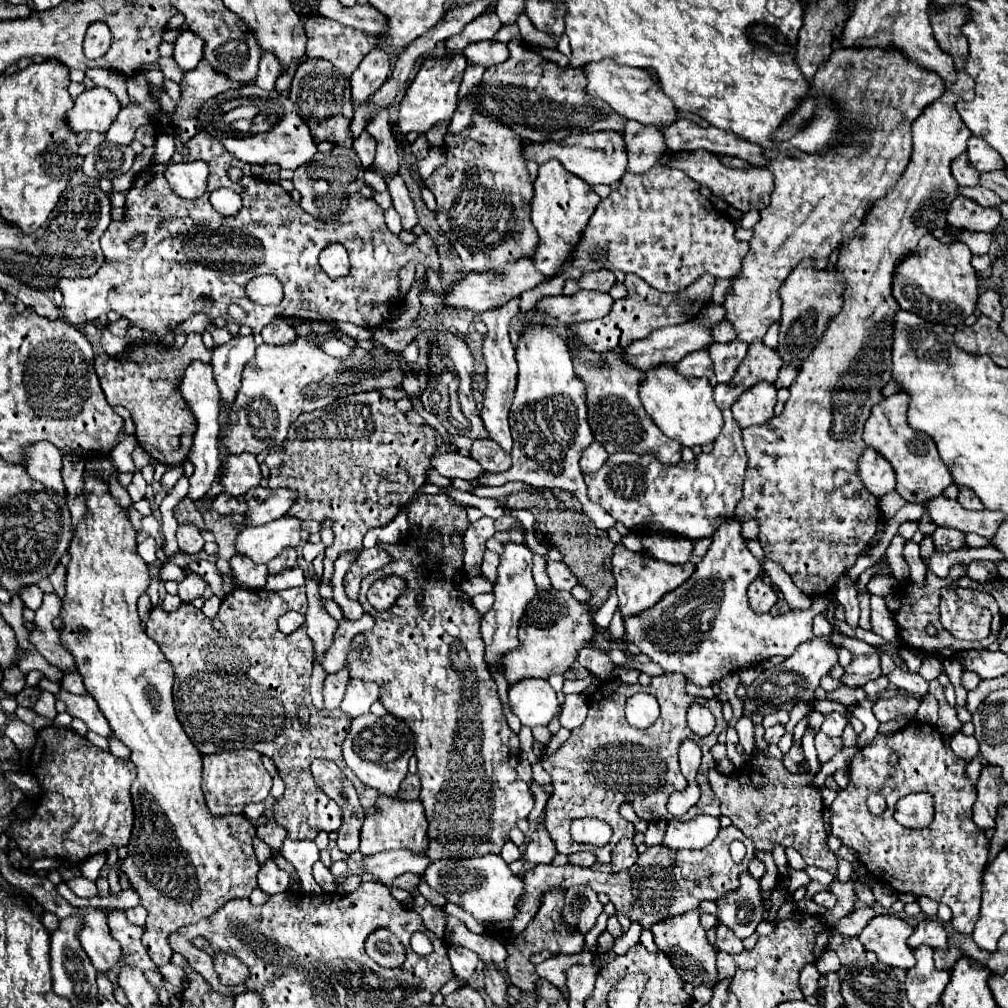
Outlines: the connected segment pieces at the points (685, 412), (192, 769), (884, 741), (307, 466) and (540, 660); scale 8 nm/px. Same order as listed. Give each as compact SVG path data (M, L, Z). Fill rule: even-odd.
M659 365L645 373L641 385L641 401L657 427L683 447L709 445L723 429L721 409L713 401L713 389L705 377L683 377L675 373L673 365Z
M87 477L83 493L87 499L87 517L75 529L69 545L71 561L67 565L67 593L59 615L63 621L63 627L59 629L59 641L73 655L75 667L81 673L87 691L97 701L115 737L131 749L129 759L137 767L137 779L131 785L135 827L127 845L129 855L123 861L121 871L129 877L131 887L141 897L141 905L149 911L143 945L147 947L153 963L163 967L175 953L169 945L169 935L179 931L183 925L211 917L219 907L225 905L225 899L249 897L251 891L257 889L259 863L251 845L255 827L243 815L215 817L211 811L207 811L201 791L201 753L191 743L175 715L171 693L175 675L173 667L165 655L161 655L159 645L145 633L137 613L137 599L151 583L147 563L137 553L137 533L131 527L127 511L121 509L121 505L117 505L109 495L107 483ZM151 691L157 693L155 699L151 699Z
M911 721L905 729L899 729L893 735L877 735L871 745L857 751L849 765L849 785L839 791L835 801L831 803L831 831L841 839L841 843L853 851L857 851L861 863L867 867L869 875L883 885L893 887L899 893L915 893L917 897L929 897L937 903L945 903L953 911L951 925L957 931L971 933L981 907L981 877L987 863L987 849L989 841L985 833L975 827L971 819L971 807L975 803L975 785L965 777L967 761L959 759L947 745L943 745L943 735L937 731L935 725ZM895 751L901 755L897 767L891 767L887 757ZM917 791L929 791L935 797L935 819L925 829L907 829L901 827L893 819L893 807L899 795L909 795ZM869 795L883 795L887 801L887 809L883 815L873 815L867 809Z
M363 391L363 393L353 393L353 395L347 395L347 397L335 399L335 403L329 403L327 407L323 407L323 409L319 409L319 411L309 411L307 415L299 415L299 417L293 421L293 425L289 427L289 435L287 435L287 439L283 441L283 451L281 451L281 453L269 453L269 455L265 457L265 463L267 463L269 473L271 473L271 477L269 477L269 487L271 487L271 489L283 487L283 489L291 489L291 491L297 493L297 503L293 503L293 507L291 507L291 511L289 511L291 517L297 517L297 519L301 519L301 521L305 521L305 519L317 519L317 521L321 521L321 519L331 519L331 521L333 521L331 529L333 529L335 541L333 541L331 547L325 549L325 559L323 559L323 563L325 563L325 573L323 573L321 583L331 585L335 559L337 559L343 551L349 551L349 549L353 549L353 547L359 547L363 535L365 535L369 529L373 529L373 527L383 527L383 525L391 523L391 519L399 513L399 509L401 509L403 505L407 505L407 503L415 497L415 493L425 485L425 473L427 473L427 469L431 467L431 459L433 459L433 455L435 455L435 451L437 451L437 441L435 441L437 437L435 437L435 435L437 435L437 429L431 427L431 425L411 425L411 423L407 423L405 417L403 417L403 413L395 407L395 401L393 401L393 399L383 397L379 391Z
M549 589L537 593L525 609L525 615L519 625L519 647L503 655L503 677L511 685L519 679L547 679L551 675L563 675L575 661L577 651L593 639L595 627L589 615L589 607L579 603L567 591Z

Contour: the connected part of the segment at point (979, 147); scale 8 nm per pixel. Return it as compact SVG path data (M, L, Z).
M971 137L967 141L967 157L979 173L1003 169L1003 159L999 159L999 153L995 149L991 149L983 139Z

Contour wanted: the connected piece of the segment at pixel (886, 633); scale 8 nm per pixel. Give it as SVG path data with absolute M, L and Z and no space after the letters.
M871 595L871 625L873 625L873 633L881 635L887 641L897 639L897 627L895 621L891 619L891 611L885 605L885 599L881 595Z

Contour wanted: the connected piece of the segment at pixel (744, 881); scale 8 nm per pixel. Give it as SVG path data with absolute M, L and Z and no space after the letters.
M749 873L741 875L739 889L717 901L717 919L721 919L721 923L739 939L747 939L755 933L757 925L763 921L763 911L759 883Z

